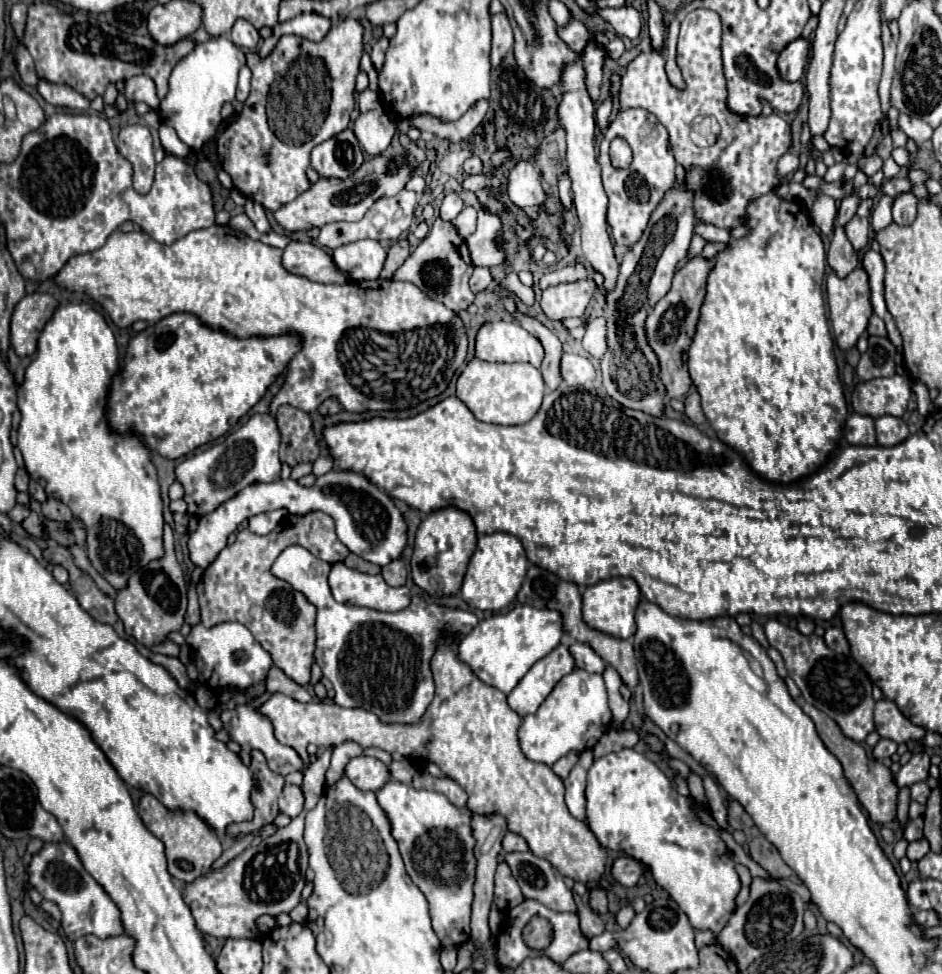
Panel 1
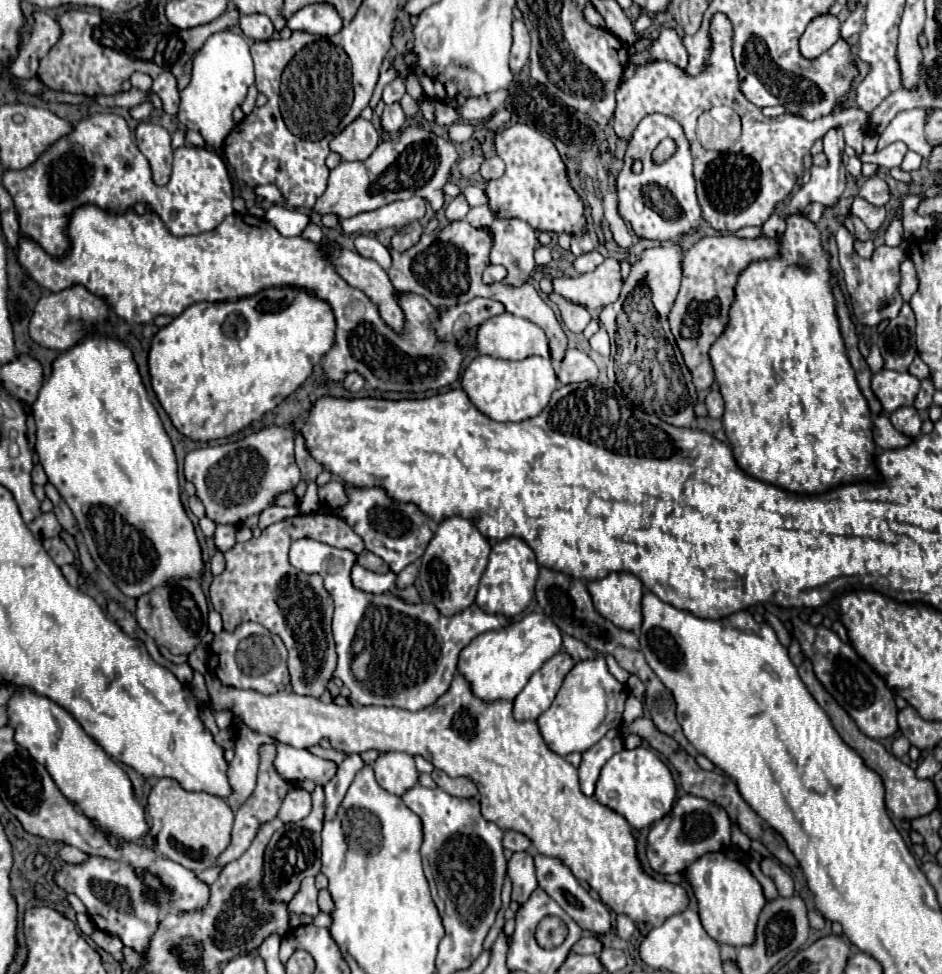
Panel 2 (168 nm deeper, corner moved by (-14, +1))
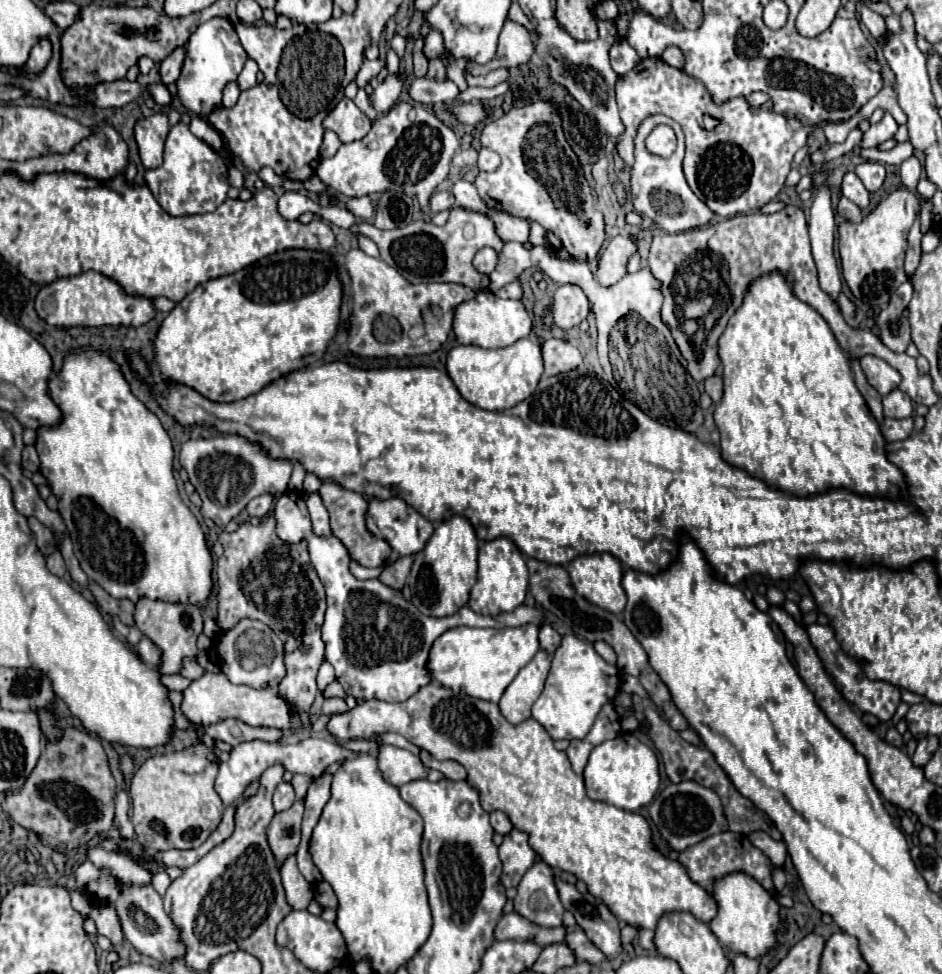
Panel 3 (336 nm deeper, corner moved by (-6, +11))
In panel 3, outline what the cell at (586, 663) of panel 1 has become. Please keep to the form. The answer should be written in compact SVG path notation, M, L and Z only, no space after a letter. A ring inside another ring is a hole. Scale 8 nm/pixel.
M546 624L546 626L540 628L538 640L540 640L540 648L542 648L542 650L546 650L548 654L554 654L554 652L556 652L556 646L560 646L562 636L560 636L552 626Z

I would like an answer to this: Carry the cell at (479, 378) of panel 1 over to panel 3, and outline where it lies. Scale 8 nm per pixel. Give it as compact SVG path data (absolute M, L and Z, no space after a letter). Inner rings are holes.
M522 338L496 350L486 350L480 346L454 346L446 358L446 370L458 392L470 404L484 410L508 410L526 400L538 386L542 376L540 344L532 338Z

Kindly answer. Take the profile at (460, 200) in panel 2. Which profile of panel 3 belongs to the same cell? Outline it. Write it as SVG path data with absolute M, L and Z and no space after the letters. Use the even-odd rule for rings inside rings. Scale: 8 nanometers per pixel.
M438 190L430 196L430 208L432 208L434 214L442 212L442 210L448 210L452 206L454 206L454 196L448 190Z

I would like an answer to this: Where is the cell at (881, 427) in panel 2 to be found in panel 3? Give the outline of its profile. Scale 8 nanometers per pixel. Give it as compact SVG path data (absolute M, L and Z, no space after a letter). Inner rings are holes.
M886 418L880 428L882 428L882 434L884 434L886 442L896 442L896 440L904 440L912 434L914 420L912 418L902 418L902 420Z

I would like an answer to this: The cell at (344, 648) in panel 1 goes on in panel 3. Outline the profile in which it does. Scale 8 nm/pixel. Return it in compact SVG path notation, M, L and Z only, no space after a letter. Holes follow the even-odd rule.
M284 492L274 504L276 534L288 542L308 542L310 560L318 578L326 590L326 618L322 624L322 640L326 644L326 660L336 670L336 680L344 692L356 700L382 700L382 702L404 702L430 682L426 670L428 650L432 642L444 634L444 630L456 626L476 628L516 628L524 624L544 624L544 614L532 606L518 606L514 612L498 616L482 616L472 612L468 606L460 608L454 616L430 618L424 616L406 602L398 590L384 586L380 580L358 580L350 574L350 556L344 544L330 536L320 538L312 532L312 522L306 510L306 502L300 492Z

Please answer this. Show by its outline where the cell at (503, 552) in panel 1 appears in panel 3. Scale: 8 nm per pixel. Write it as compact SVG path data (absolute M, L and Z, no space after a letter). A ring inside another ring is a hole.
M496 538L484 542L478 550L478 580L470 592L468 606L482 616L498 616L502 612L512 612L524 602L528 590L528 568L522 552L508 538Z

